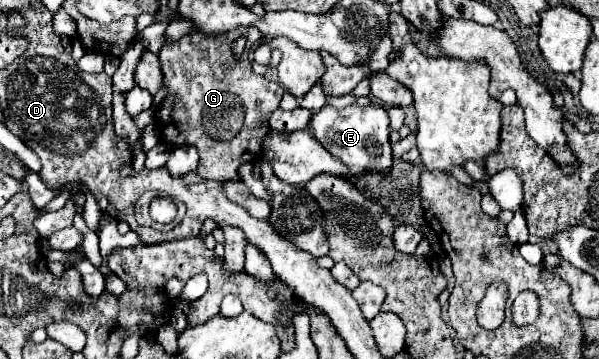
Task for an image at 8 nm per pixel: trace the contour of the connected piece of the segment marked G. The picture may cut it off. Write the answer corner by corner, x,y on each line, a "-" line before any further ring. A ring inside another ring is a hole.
233,29
231,33
223,33
223,37
203,37
203,33
191,33
185,35
181,41
175,43
165,43
159,51
163,75
165,75
165,85
167,93
163,97
163,103
155,111
155,121
159,129
161,143
169,147
187,147
193,145
199,151
199,167
197,173
199,177
213,179
213,181
239,181
239,167
243,163
257,163
261,161
261,147
263,139
269,133
269,117
275,109
279,109
279,101
285,93
285,89
267,77
255,75
251,69
249,61
249,47
263,39
263,33
259,29
-
237,37
247,39
247,47
241,53
239,59
233,57
231,53
231,43

